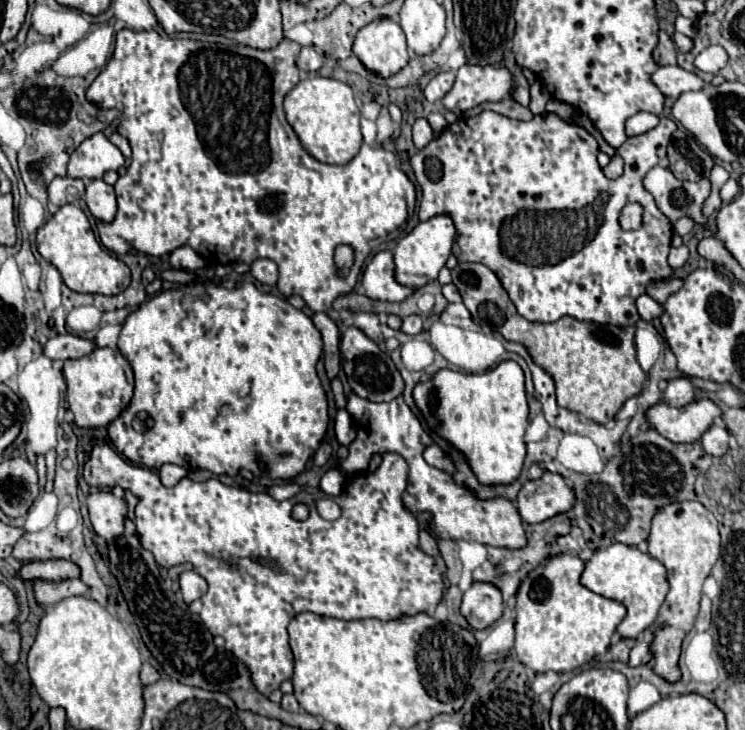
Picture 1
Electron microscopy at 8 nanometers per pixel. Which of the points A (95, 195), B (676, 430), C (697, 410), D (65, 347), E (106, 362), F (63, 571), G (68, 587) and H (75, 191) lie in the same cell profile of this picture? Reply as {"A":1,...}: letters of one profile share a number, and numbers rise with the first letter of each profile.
{"A":1,"B":2,"C":2,"D":3,"E":4,"F":5,"G":6,"H":7}

